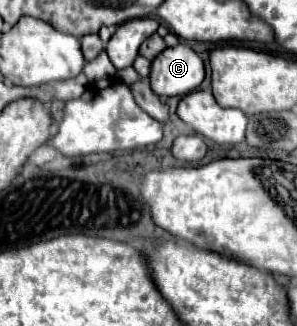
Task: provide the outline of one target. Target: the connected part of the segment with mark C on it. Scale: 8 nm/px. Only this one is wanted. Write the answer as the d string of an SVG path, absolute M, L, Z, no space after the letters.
M187 44L165 48L151 64L151 88L159 96L185 96L199 88L205 78L205 64Z

